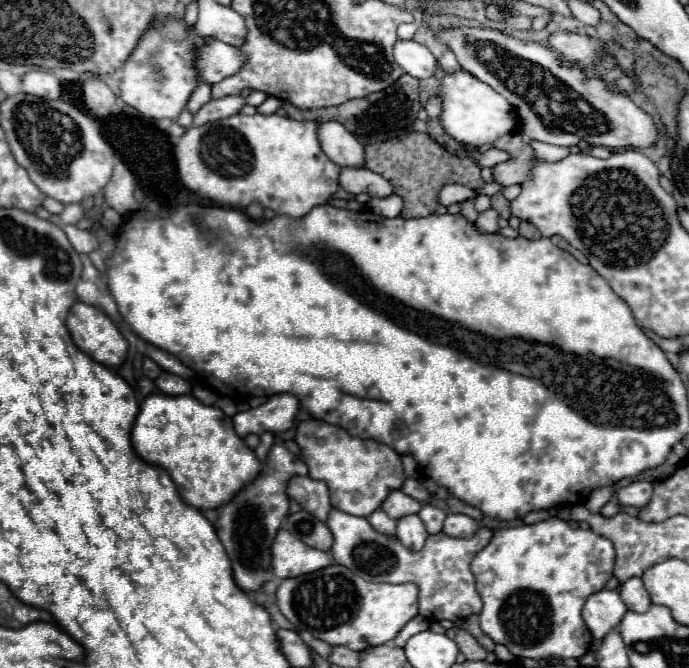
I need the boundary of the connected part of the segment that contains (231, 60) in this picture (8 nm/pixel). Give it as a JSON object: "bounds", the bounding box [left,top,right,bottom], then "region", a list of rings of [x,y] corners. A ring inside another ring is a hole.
{"bounds":[197,38,243,84],"region":[[[211,38],[197,50],[197,70],[201,82],[207,84],[217,84],[227,76],[237,74],[243,68],[243,64],[243,52],[237,46],[219,42],[215,38]]]}

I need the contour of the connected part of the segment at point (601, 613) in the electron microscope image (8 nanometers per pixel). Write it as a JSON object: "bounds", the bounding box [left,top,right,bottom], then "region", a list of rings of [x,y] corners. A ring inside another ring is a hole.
{"bounds":[583,590,627,638],"region":[[[601,590],[591,594],[583,606],[583,620],[593,638],[605,638],[623,618],[627,606],[617,590]]]}

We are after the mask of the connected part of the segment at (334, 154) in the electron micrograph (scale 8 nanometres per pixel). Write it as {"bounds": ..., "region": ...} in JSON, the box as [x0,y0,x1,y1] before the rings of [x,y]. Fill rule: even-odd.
{"bounds":[317,122,365,168],"region":[[[317,122],[317,138],[321,150],[337,166],[361,168],[365,160],[363,146],[341,122]]]}

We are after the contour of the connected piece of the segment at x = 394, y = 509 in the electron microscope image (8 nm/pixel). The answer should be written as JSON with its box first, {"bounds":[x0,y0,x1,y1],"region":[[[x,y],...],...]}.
{"bounds":[381,490,421,520],"region":[[[391,490],[391,494],[383,500],[381,508],[393,518],[393,520],[399,520],[407,514],[417,514],[421,510],[421,502],[417,502],[415,498],[403,494],[401,490]]]}

